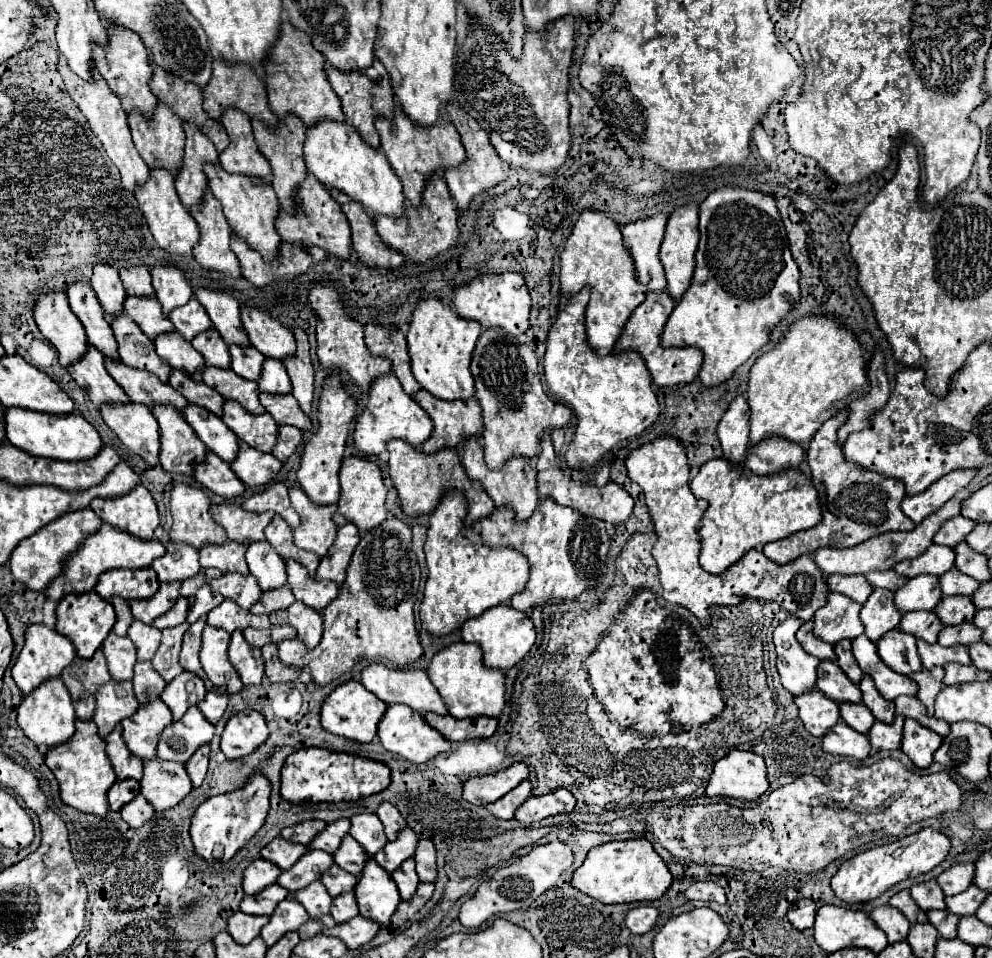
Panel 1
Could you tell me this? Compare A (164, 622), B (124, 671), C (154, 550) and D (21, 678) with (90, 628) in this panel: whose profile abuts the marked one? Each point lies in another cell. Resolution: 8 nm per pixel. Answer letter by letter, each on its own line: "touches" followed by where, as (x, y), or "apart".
A: apart
B: touches (106, 637)
C: touches (76, 593)
D: touches (68, 639)

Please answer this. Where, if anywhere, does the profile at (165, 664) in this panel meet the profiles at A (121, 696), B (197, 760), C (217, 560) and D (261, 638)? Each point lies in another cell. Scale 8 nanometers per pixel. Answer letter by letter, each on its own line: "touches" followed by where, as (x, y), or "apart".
A: apart
B: apart
C: apart
D: apart

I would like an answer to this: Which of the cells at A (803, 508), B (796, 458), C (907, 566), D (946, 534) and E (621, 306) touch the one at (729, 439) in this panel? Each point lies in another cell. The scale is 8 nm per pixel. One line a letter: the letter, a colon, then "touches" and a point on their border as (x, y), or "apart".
A: touches (730, 460)
B: touches (745, 454)
C: apart
D: apart
E: apart

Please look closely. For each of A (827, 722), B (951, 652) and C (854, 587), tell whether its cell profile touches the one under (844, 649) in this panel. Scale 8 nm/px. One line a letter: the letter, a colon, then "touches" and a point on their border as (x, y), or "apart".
A: apart
B: apart
C: apart

